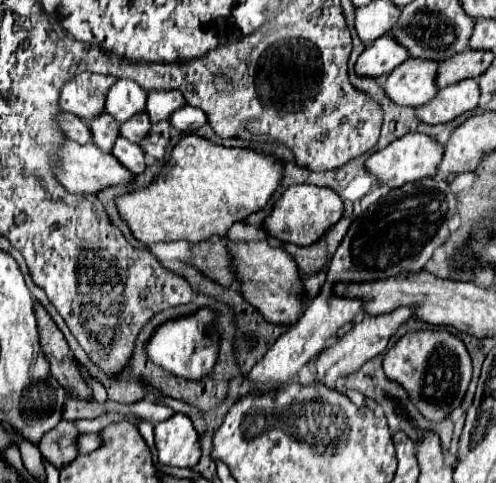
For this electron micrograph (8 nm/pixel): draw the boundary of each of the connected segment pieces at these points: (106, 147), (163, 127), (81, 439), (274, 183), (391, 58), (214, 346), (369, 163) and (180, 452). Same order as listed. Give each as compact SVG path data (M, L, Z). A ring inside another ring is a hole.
M106 113L98 115L96 119L92 119L90 123L92 135L94 135L94 143L102 149L102 153L110 153L110 145L114 145L114 139L118 139L118 121L114 121L114 117L106 117Z
M160 121L160 123L152 125L150 135L140 143L140 147L144 149L144 153L148 157L164 161L166 149L168 149L168 143L170 143L170 129L172 129L170 121Z
M80 433L78 439L76 439L78 453L90 453L90 451L94 451L98 445L100 445L98 435L82 435L82 433Z
M184 135L180 143L172 149L170 159L160 173L160 179L152 181L152 185L148 185L146 189L138 189L118 197L118 211L128 221L134 237L146 245L178 239L198 243L214 235L222 237L234 221L242 221L266 207L266 203L274 195L274 189L278 187L278 181L282 181L282 165L284 163L274 155L252 147L224 147L210 143L200 135Z
M388 31L386 35L378 37L378 41L372 41L364 49L364 53L356 61L356 71L360 75L380 77L384 73L390 73L406 59L408 59L406 49L402 49L402 45L398 45L398 41L394 41L394 37L390 37Z
M202 307L192 315L166 321L166 323L158 325L154 329L152 337L146 341L146 355L154 365L162 367L164 371L170 371L176 377L200 381L214 369L214 365L218 361L220 335L216 331L212 335L208 335L208 331L204 331L206 327L212 327L212 325L214 325L214 309L210 309L210 307Z
M406 133L406 137L400 137L398 141L392 141L388 147L372 153L366 159L366 169L378 177L380 183L386 183L390 187L400 187L408 181L418 181L426 175L436 175L438 165L442 161L444 145L432 139L424 133Z
M176 413L154 427L158 461L168 467L194 467L200 459L198 433L190 417Z

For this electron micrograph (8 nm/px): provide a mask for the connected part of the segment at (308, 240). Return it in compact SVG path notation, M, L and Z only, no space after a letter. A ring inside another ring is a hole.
M292 185L274 205L270 217L266 217L264 229L268 231L268 235L280 241L288 241L296 245L312 245L324 235L326 229L338 223L342 215L344 215L344 203L340 195L334 193L334 189L322 189L314 185Z

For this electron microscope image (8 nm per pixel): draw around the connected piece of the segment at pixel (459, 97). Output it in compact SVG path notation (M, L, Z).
M462 79L438 91L434 101L416 109L416 117L424 123L446 123L454 117L472 111L480 101L478 79Z

